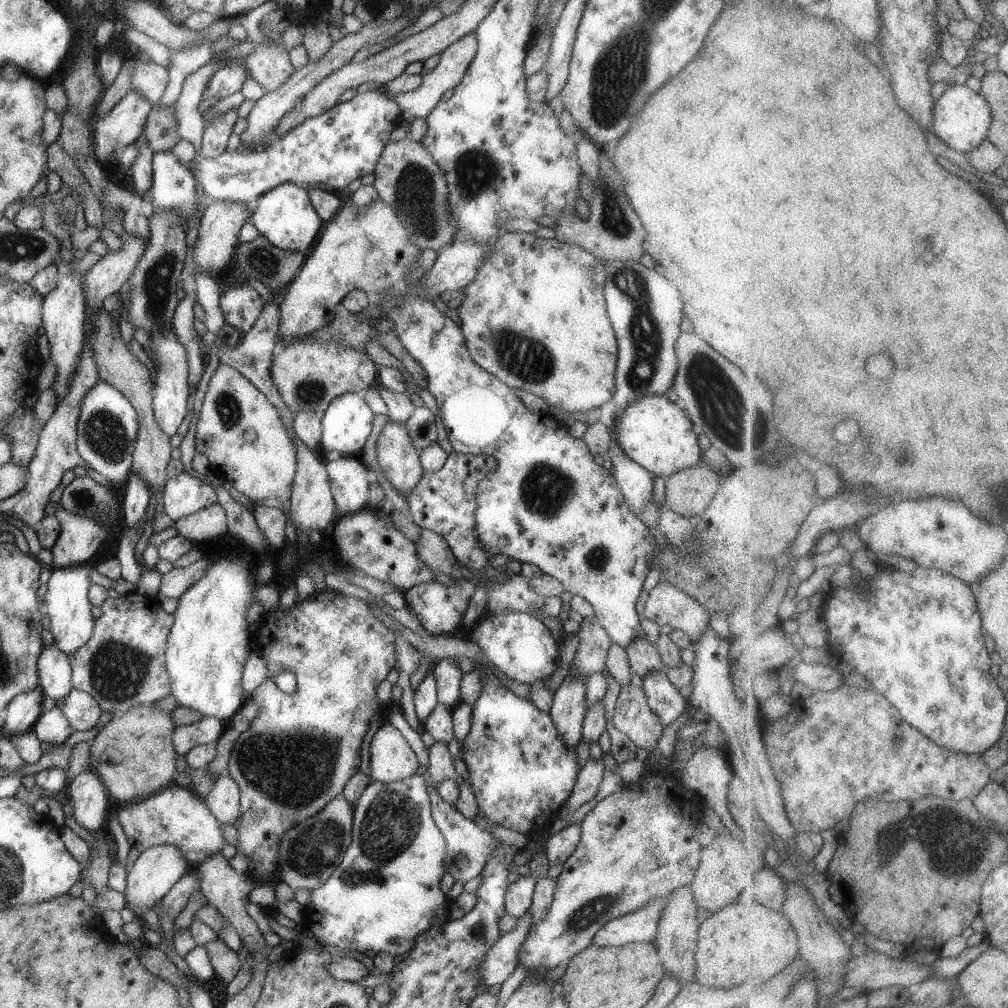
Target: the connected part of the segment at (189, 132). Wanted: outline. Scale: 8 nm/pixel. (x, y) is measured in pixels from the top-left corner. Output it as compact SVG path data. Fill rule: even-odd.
M225 58L210 59L204 66L185 78L182 92L174 103L175 115L177 116L177 131L181 138L192 142L197 153L201 150L205 122L199 109L200 101L206 83L227 63L236 62L246 68L244 59L226 60Z

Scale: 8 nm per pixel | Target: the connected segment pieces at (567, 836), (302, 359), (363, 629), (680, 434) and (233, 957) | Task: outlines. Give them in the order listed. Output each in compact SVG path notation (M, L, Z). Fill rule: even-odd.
M581 823L570 824L557 834L548 836L545 842L549 864L564 864L577 849L581 840Z
M300 338L278 348L271 362L271 377L282 400L294 414L314 411L322 416L334 398L346 393L357 393L359 390L367 391L372 382L377 380L377 366L366 352L337 345L334 341Z
M326 588L325 590L316 591L312 596L309 596L306 600L303 600L301 603L295 604L292 606L292 608L289 609L277 609L276 611L270 610L270 612L265 612L265 616L260 622L260 626L258 629L258 632L256 633L256 636L254 639L256 640L258 652L263 656L263 659L267 662L267 667L269 670L270 676L254 691L251 692L250 696L247 698L250 698L252 700L256 700L260 704L260 710L258 713L258 716L249 724L249 728L245 733L240 734L238 737L238 740L235 740L234 748L229 760L228 765L228 772L229 776L232 777L235 780L235 783L239 786L240 791L240 816L239 819L233 824L235 828L238 831L238 846L237 848L237 854L244 855L250 860L250 871L246 876L250 880L254 880L256 883L260 883L261 881L270 881L273 877L276 877L277 874L280 876L279 872L279 844L281 841L281 838L288 832L288 829L292 828L294 825L297 825L299 822L302 822L303 820L306 820L307 818L310 818L311 816L314 816L316 813L319 813L333 798L336 798L340 793L343 792L344 787L346 786L346 783L350 780L351 776L354 776L356 772L358 772L361 768L361 759L360 759L360 747L362 746L362 740L364 740L364 736L366 736L366 732L368 732L370 719L373 717L373 715L378 712L378 710L382 710L381 712L383 714L379 714L380 717L383 717L385 706L382 705L382 703L379 701L377 695L376 695L376 687L382 682L382 680L386 679L386 675L392 668L395 668L395 664L397 663L397 654L396 654L396 648L395 648L395 635L390 629L388 629L383 623L378 620L372 613L370 612L370 604L362 599L357 599L356 597L349 597L347 595L344 595L339 592L334 592L333 590L330 590ZM284 670L293 672L296 675L297 678L297 692L293 694L283 693L276 685L274 684L274 675L279 675L281 672L284 672Z
M646 395L630 402L619 414L613 434L622 450L654 476L666 478L703 460L693 423L676 402L664 395Z
M220 936L206 942L203 947L207 950L214 972L224 983L229 983L240 970L240 953L234 952Z

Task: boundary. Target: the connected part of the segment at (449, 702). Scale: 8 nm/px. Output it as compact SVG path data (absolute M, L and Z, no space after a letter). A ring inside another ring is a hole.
M446 657L437 663L430 672L435 676L437 682L439 703L454 709L459 701L462 700L459 690L462 677L465 674L460 669L460 666L458 666L458 661L454 657Z

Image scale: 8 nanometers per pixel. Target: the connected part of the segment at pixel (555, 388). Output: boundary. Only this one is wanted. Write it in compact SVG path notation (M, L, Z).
M503 231L492 242L489 255L479 266L474 280L466 288L463 288L462 304L460 304L455 312L455 315L460 317L461 331L466 339L467 349L473 361L486 372L500 378L506 386L518 388L518 390L526 390L526 392L536 394L538 398L544 398L548 402L549 408L554 407L560 411L568 412L584 412L602 406L604 402L608 402L614 396L618 354L614 328L612 328L611 320L608 318L608 313L606 312L607 306L604 294L606 279L605 261L599 259L595 254L588 252L580 245L562 242L556 237L543 239L534 233L525 233L524 231Z

